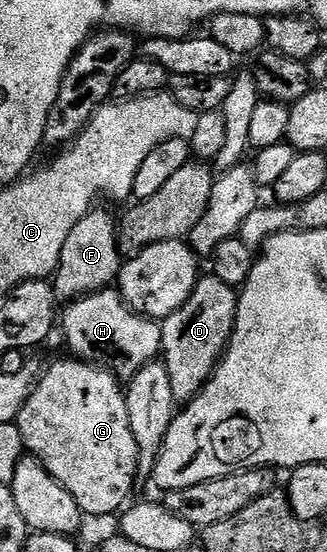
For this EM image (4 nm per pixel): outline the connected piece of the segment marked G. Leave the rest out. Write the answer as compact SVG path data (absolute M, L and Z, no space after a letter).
M82 357L70 358L57 360L38 380L19 414L19 430L23 433L26 450L42 460L55 479L73 493L84 513L88 516L119 513L128 506L127 498L135 491L135 478L141 468L140 449L129 417L127 392L124 384L119 384L122 383L120 376L106 366Z

